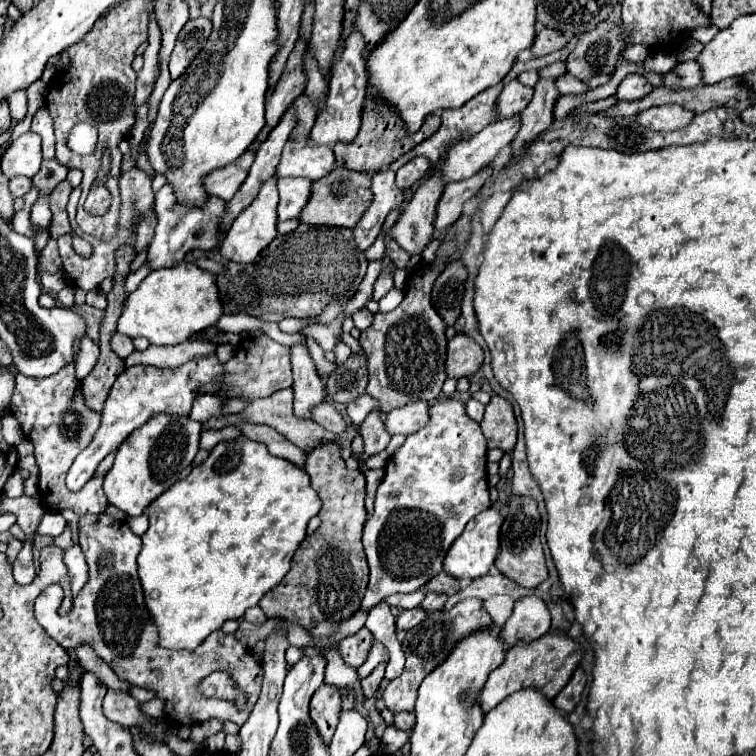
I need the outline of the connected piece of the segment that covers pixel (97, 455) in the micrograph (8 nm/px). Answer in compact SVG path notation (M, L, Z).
M268 336L244 338L244 348L236 350L228 364L220 364L216 354L210 358L194 358L178 368L156 368L156 366L130 366L114 382L101 414L101 425L94 434L90 446L80 452L68 470L66 486L70 490L80 490L94 474L100 460L104 460L112 450L116 450L126 436L140 428L158 412L168 414L190 414L194 396L198 394L220 394L222 398L264 398L276 390L292 386L290 370L290 350Z

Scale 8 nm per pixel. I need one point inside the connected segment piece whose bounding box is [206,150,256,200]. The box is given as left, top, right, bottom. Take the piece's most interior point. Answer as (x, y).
(223, 183)

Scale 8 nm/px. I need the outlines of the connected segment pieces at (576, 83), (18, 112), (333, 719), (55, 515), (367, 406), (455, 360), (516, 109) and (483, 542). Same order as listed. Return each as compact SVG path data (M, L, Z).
M568 73L557 78L556 87L560 95L579 94L590 90L587 85Z
M26 88L22 90L16 90L10 98L8 98L8 106L10 106L10 112L12 112L12 118L16 120L22 120L26 116L26 110L28 110L28 98L26 98Z
M320 686L310 700L310 718L314 720L324 742L330 742L340 716L340 692L336 686Z
M46 510L34 532L36 534L46 534L46 536L58 536L58 534L62 534L64 526L66 526L66 520L62 518L60 512Z
M364 394L364 396L352 400L352 402L346 406L352 424L362 424L364 418L368 416L368 412L372 412L374 408L378 408L378 404L376 404L374 398L370 398L370 394Z
M464 332L456 334L448 342L448 360L446 360L446 370L450 378L462 378L462 376L472 376L484 360L484 350L476 340Z
M510 80L508 84L504 84L496 104L494 104L494 114L498 118L508 118L514 114L520 114L524 110L524 106L528 106L530 102L530 88L522 86L518 80Z
M494 508L484 510L476 518L472 518L466 524L464 532L450 546L450 550L444 558L444 572L458 578L458 580L476 580L476 578L488 574L488 570L490 570L490 566L498 554L498 534L500 534L502 520L504 518Z

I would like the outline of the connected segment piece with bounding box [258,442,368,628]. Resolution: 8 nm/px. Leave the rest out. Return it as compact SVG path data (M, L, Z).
M322 442L320 446L316 446L312 450L304 450L304 454L306 454L304 470L308 472L308 476L312 480L312 488L322 498L322 510L318 512L318 518L322 520L322 524L312 536L302 540L300 548L296 550L296 554L292 558L292 568L284 576L284 582L280 582L280 586L270 590L260 600L258 606L264 610L264 614L268 618L282 616L292 622L298 622L304 628L310 628L312 624L326 620L326 618L332 618L332 620L350 618L358 610L360 600L366 592L368 562L366 562L366 554L364 554L364 546L362 546L362 528L366 522L366 508L364 508L366 478L362 472L346 468L346 464L342 460L342 448L340 448L340 444L336 446L336 442Z

